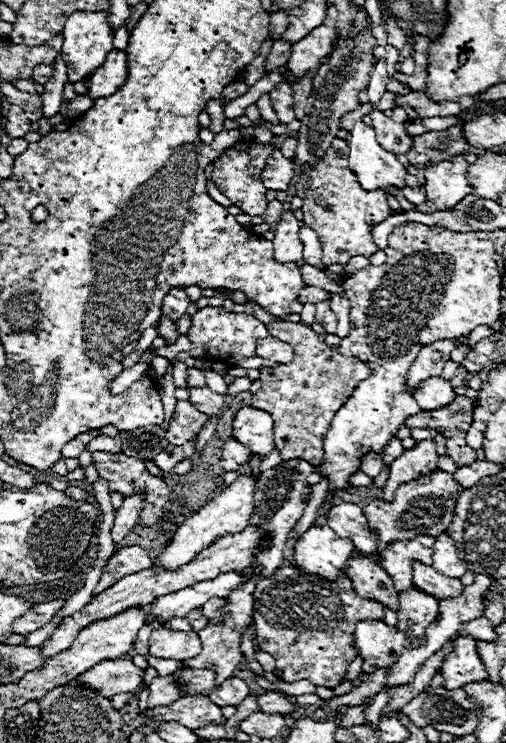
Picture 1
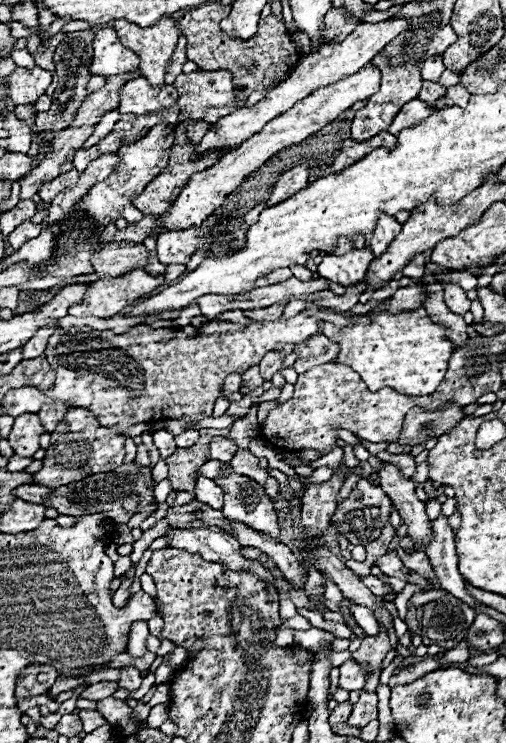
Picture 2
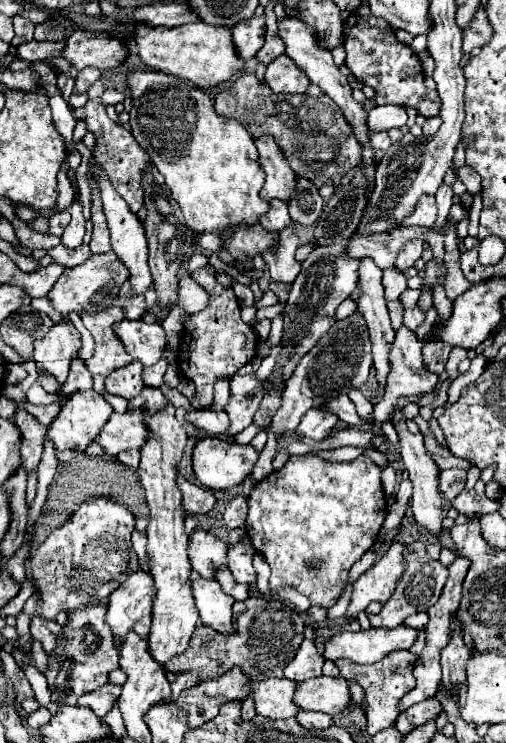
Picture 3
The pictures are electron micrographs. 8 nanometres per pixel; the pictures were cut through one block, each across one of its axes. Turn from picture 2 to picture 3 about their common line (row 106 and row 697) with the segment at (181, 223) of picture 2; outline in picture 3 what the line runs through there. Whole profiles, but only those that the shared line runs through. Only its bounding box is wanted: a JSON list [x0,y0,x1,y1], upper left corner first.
[294,676,350,714]

